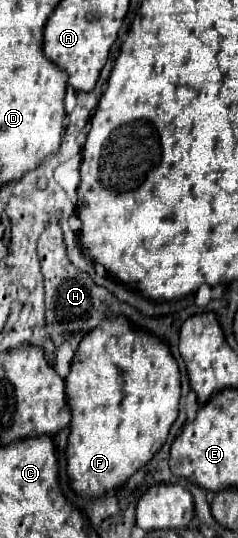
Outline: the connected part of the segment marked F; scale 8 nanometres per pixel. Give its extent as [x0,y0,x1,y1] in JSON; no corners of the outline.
[65,317,181,497]

